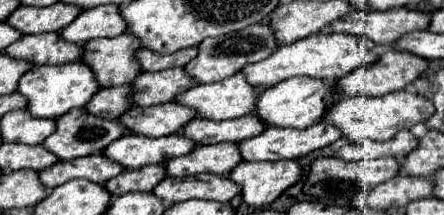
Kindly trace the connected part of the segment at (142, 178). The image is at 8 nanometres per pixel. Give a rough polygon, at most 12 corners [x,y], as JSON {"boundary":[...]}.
{"boundary":[[164,165],[126,169],[106,183],[112,197],[152,191],[166,177]]}

